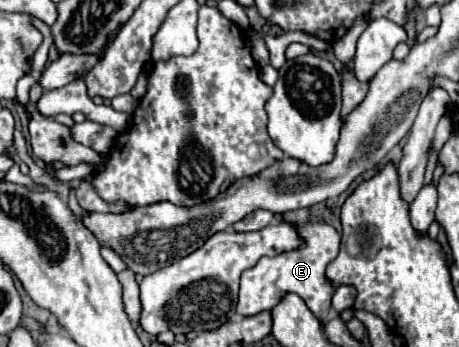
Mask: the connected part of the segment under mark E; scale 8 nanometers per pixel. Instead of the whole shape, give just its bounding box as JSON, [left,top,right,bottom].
[237,223,341,319]

